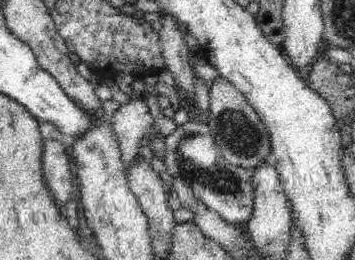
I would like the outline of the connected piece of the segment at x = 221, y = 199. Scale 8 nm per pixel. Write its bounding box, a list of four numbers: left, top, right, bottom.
[161,123,254,224]

